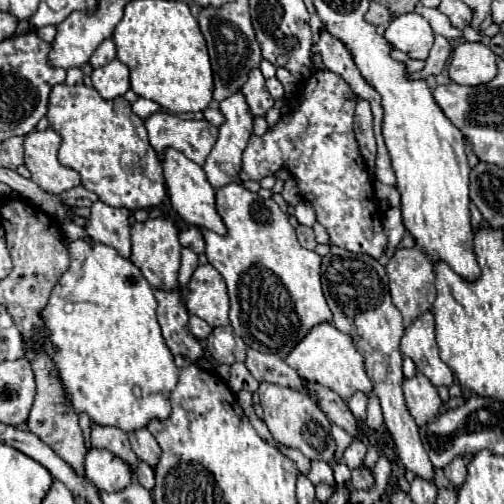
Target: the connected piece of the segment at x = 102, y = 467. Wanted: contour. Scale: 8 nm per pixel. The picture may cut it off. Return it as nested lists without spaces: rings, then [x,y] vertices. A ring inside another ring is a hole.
[[[89,449],[85,459],[85,477],[101,491],[121,491],[131,479],[131,465],[107,449]]]

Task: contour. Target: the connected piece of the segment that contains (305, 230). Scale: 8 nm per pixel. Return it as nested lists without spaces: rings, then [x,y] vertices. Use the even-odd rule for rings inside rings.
[[[299,225],[297,227],[297,239],[299,239],[299,243],[305,247],[305,249],[315,249],[317,247],[317,241],[315,241],[315,235],[313,235],[313,229],[311,227],[303,227],[303,225]]]

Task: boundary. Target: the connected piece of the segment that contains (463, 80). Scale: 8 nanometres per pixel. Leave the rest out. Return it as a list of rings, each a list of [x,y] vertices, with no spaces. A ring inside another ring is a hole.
[[[481,41],[461,43],[453,49],[449,77],[457,85],[483,85],[497,75],[497,55]]]

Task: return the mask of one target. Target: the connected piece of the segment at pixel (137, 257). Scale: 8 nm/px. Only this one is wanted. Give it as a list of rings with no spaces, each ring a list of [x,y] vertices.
[[[149,219],[147,223],[133,223],[131,225],[131,257],[129,261],[143,273],[147,283],[153,289],[167,289],[175,291],[179,281],[177,281],[177,271],[179,271],[179,251],[181,243],[177,239],[177,229],[169,219]]]

